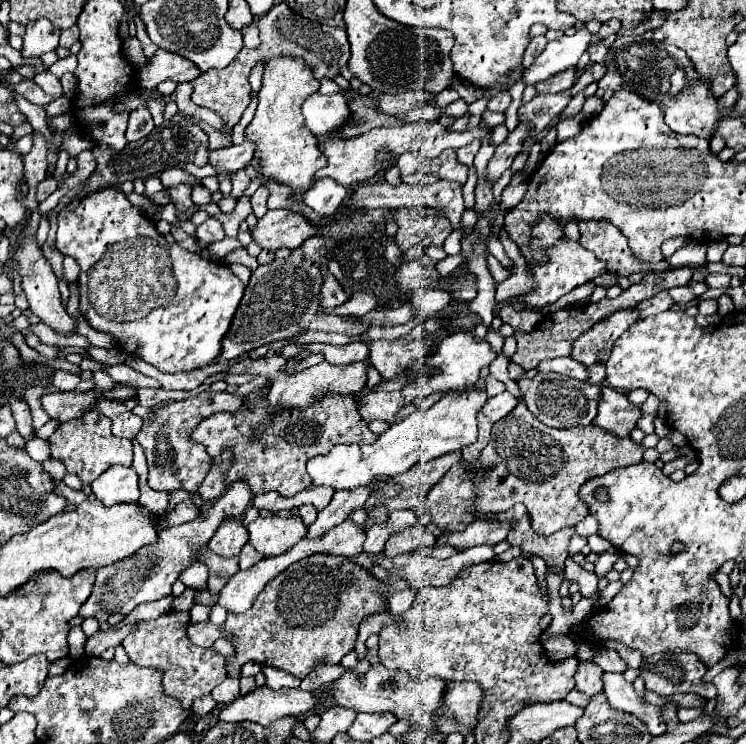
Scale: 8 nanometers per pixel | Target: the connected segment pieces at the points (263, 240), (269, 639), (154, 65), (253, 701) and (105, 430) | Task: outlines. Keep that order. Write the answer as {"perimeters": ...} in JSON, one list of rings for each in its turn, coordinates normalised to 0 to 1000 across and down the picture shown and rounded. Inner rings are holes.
{"perimeters":[[[[387,281],[358,284],[336,310],[339,324],[358,337],[371,337],[377,332],[395,335],[422,313],[428,313],[425,302],[420,305],[417,297]]],[[[420,743],[387,759],[355,786],[334,821],[326,827],[307,824],[302,848],[318,856],[312,864],[318,880],[315,886],[304,886],[304,907],[320,910],[323,894],[331,888],[382,899],[401,913],[417,905],[428,888],[452,894],[476,870],[484,832],[495,824],[516,821],[527,797],[551,789],[529,773],[521,773],[521,784],[505,778],[508,802],[516,802],[516,808],[505,808],[505,784],[497,784],[497,773],[497,767],[484,765],[484,759],[462,746]]],[[[213,66],[208,77],[192,93],[186,93],[184,106],[192,120],[205,120],[221,106],[229,106],[235,112],[248,112],[264,106],[267,101],[269,95],[261,93],[261,87],[256,87],[256,82],[251,82],[248,77]]],[[[345,923],[342,929],[331,931],[328,937],[318,937],[307,948],[299,950],[294,966],[296,969],[342,969],[353,977],[363,974],[369,966],[377,966],[382,961],[406,961],[417,956],[422,948],[428,948],[430,937],[417,929],[406,926],[361,926],[361,923]]],[[[117,552],[106,563],[82,569],[76,579],[66,587],[66,598],[68,598],[68,614],[79,617],[90,628],[90,636],[101,636],[111,647],[111,652],[122,652],[138,633],[143,633],[151,625],[176,628],[178,622],[176,593],[154,587],[149,582],[149,566],[130,552]]]]}

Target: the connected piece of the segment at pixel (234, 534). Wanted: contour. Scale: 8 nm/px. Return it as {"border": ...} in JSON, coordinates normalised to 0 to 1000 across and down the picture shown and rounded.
{"border":[[[302,698],[288,714],[280,738],[294,749],[315,749],[334,727],[334,716],[320,698]]]}

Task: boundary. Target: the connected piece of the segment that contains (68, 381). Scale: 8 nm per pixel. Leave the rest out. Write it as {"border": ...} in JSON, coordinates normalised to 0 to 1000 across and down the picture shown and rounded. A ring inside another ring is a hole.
{"border":[[[74,499],[68,507],[68,515],[76,526],[95,526],[103,520],[103,515],[109,512],[106,504],[98,504],[92,499]]]}

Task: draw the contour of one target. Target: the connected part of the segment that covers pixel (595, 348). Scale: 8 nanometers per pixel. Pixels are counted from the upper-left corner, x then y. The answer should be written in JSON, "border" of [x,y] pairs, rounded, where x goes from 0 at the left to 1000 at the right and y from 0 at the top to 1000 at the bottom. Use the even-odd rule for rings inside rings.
{"border":[[[827,418],[819,426],[784,445],[771,461],[765,480],[782,488],[790,499],[790,515],[806,515],[811,509],[811,488],[819,477],[824,456],[830,456],[854,431],[854,418]]]}

